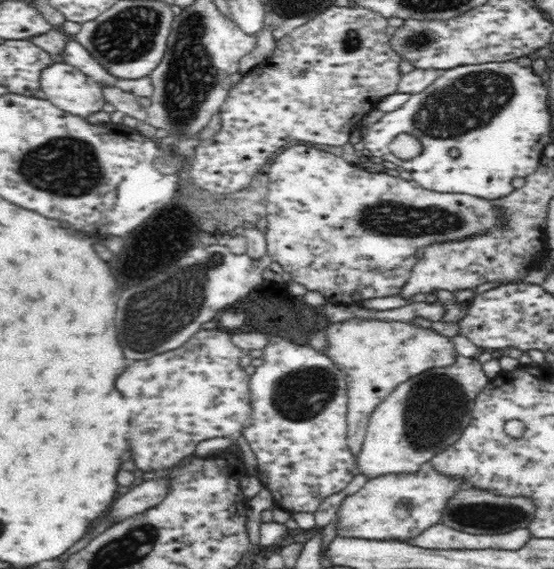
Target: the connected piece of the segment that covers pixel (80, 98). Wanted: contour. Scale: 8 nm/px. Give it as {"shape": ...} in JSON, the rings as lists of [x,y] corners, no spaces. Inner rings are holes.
{"shape":[[[54,62],[50,67],[46,67],[46,70],[42,71],[41,74],[40,87],[51,105],[84,119],[96,113],[96,111],[102,111],[104,103],[107,102],[99,83],[92,81],[91,77],[84,75],[82,71],[66,63]]]}

